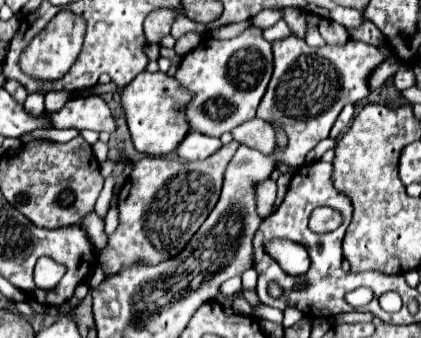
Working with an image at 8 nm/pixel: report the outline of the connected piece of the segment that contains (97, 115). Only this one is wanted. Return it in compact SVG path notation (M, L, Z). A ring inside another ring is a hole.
M78 96L70 98L62 110L48 112L52 128L76 128L94 132L114 132L116 122L108 104L100 96Z

